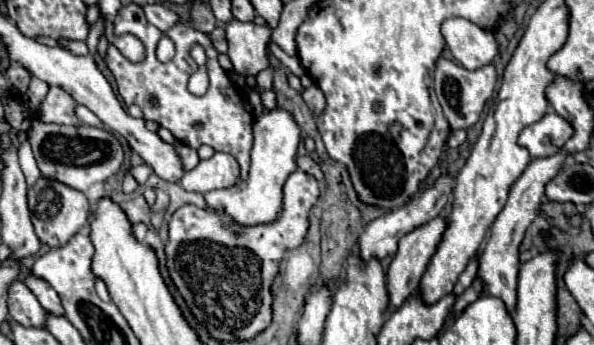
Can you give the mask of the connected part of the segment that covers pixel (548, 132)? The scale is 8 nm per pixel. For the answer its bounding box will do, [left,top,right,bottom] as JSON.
[519,106,573,158]

